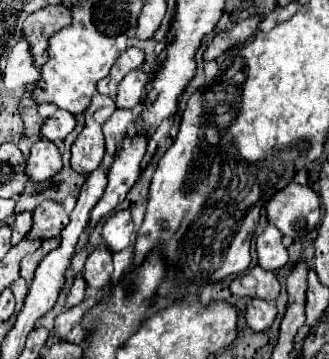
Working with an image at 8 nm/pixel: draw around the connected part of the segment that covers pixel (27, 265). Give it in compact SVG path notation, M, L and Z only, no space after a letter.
M47 239L47 241L41 243L41 247L39 247L33 255L27 255L27 257L21 261L21 277L23 277L27 283L33 281L33 275L35 275L35 269L37 269L37 265L39 265L39 261L41 261L51 249L55 249L57 245L59 245L59 239Z

